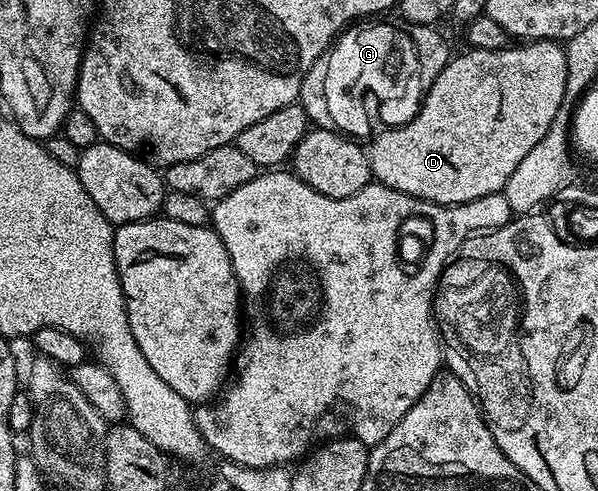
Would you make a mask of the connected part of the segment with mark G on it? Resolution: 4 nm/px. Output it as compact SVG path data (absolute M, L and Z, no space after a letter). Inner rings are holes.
M382 19L375 25L366 25L370 23L354 23L349 26L345 31L338 34L333 45L323 53L320 59L316 59L316 63L308 71L308 75L302 84L302 95L300 104L307 118L319 129L333 129L351 139L363 139L362 137L369 138L371 136L370 128L379 121L379 126L393 127L395 125L407 125L415 115L417 115L419 108L422 104L424 96L424 81L422 85L422 61L418 58L418 45L405 33L402 29L397 29L394 25L385 25Z

